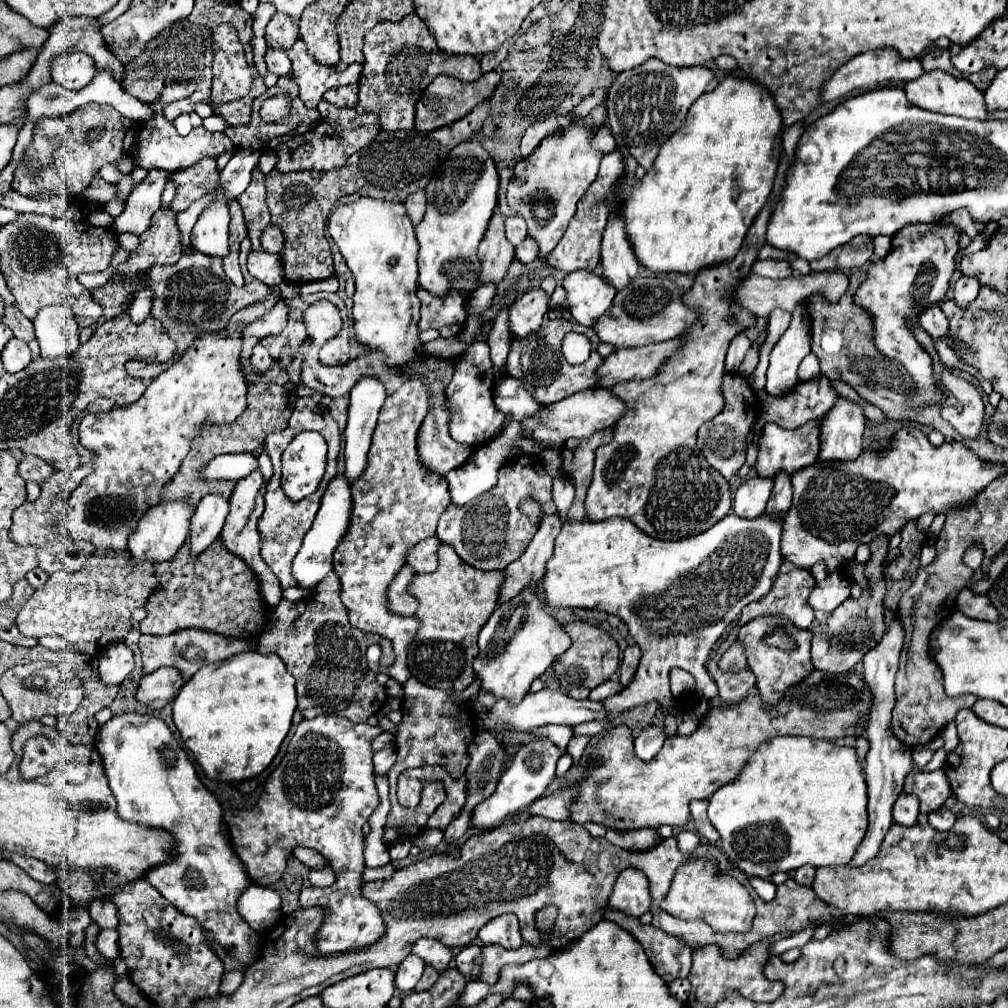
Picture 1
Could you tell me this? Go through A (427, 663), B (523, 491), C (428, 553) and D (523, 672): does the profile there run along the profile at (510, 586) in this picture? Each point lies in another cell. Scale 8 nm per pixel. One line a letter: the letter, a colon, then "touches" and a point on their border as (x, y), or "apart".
A: touches (500, 592)
B: touches (525, 548)
C: apart
D: touches (527, 587)

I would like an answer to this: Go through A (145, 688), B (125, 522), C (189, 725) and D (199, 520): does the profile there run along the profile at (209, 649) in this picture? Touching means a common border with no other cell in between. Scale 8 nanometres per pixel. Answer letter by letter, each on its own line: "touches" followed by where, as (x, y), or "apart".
A: touches (169, 666)
B: apart
C: touches (219, 661)
D: apart

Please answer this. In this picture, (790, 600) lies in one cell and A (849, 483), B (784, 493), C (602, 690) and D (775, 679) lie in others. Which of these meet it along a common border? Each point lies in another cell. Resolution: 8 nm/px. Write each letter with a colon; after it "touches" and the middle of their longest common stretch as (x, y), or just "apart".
A: touches (795, 564)
B: apart
C: apart
D: touches (765, 615)

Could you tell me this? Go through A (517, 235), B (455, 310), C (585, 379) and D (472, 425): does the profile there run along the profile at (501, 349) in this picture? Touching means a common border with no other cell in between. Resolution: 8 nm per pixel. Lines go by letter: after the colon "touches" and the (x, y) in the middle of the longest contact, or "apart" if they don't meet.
A: apart
B: apart
C: touches (508, 350)
D: touches (489, 352)

